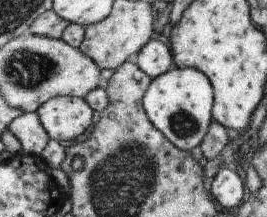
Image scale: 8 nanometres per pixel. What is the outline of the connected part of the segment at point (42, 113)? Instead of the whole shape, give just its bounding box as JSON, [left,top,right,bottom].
[37,96,92,143]

